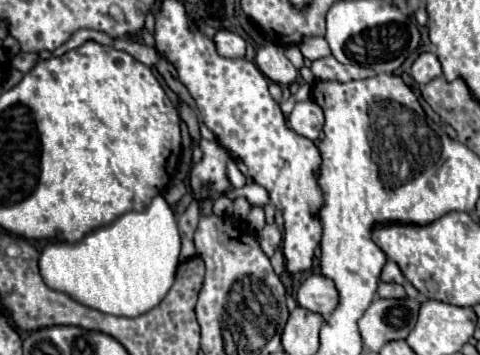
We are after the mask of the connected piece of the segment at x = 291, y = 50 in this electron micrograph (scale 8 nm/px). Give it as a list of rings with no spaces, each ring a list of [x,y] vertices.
[[[297,45],[286,46],[285,55],[298,70],[304,66],[304,57]]]

